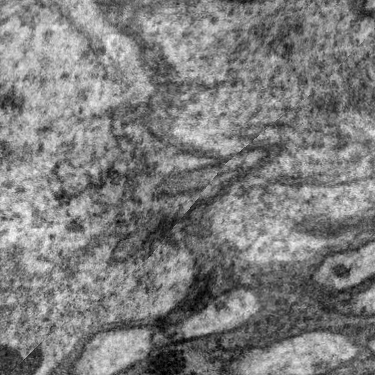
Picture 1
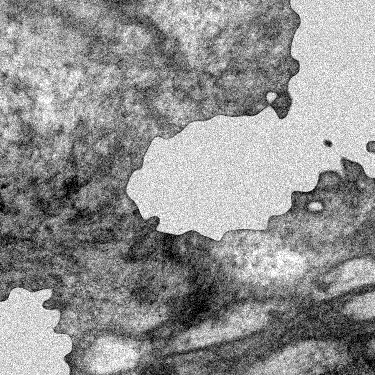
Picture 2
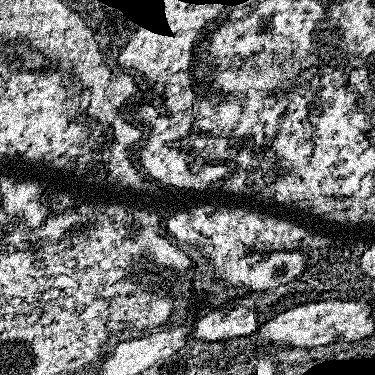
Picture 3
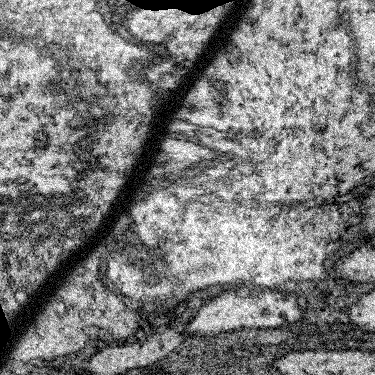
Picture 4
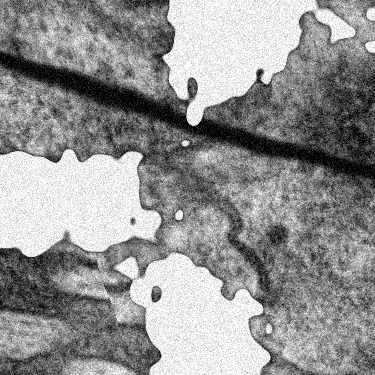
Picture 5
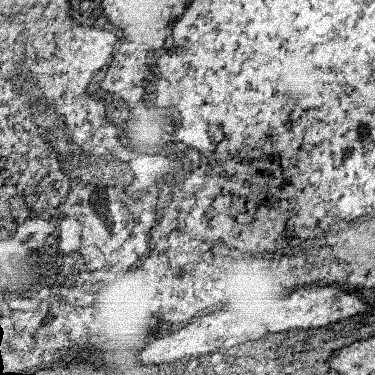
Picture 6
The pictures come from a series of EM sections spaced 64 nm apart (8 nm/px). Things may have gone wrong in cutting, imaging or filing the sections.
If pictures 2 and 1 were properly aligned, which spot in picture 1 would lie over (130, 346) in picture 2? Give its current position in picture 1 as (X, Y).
(141, 337)

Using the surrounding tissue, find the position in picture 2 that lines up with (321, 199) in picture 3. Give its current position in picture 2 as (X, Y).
(333, 194)

